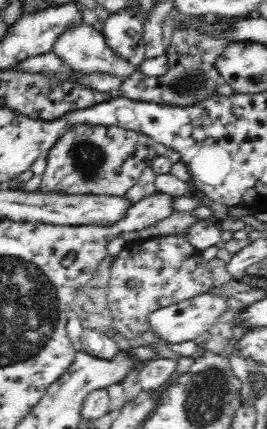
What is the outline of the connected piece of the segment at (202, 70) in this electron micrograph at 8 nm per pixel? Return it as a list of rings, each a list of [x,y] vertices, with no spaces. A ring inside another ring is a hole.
[[[176,27],[172,32],[173,48],[168,53],[169,70],[164,75],[152,77],[140,70],[133,71],[121,84],[119,96],[138,101],[154,102],[162,105],[187,107],[193,106],[216,94],[217,84],[223,84],[223,76],[215,65],[230,43],[225,37],[209,35],[193,27]]]

